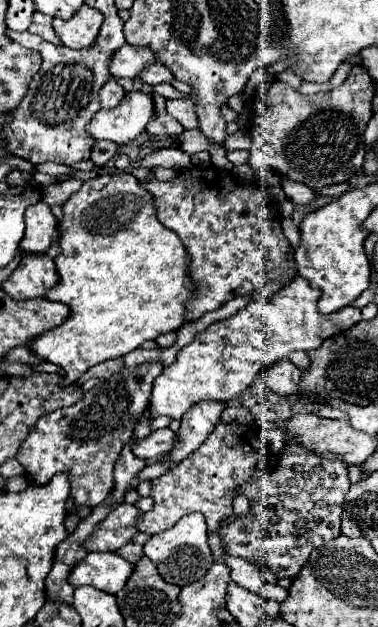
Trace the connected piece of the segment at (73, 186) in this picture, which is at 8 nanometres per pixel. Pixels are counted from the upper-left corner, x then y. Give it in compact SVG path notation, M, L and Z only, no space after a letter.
M68 179L68 181L56 183L56 185L48 185L46 189L42 189L42 201L48 203L50 207L64 205L70 199L70 195L74 195L82 187L82 183L84 181L80 181L80 179Z

